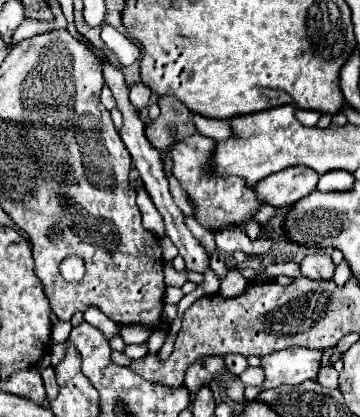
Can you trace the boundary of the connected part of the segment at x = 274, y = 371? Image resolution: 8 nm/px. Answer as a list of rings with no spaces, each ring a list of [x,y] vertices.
[[[289,348],[289,350],[273,352],[273,354],[261,358],[261,368],[265,370],[265,382],[263,382],[263,386],[247,392],[245,396],[249,400],[255,400],[257,394],[263,390],[277,388],[281,384],[297,386],[305,380],[315,380],[317,372],[321,368],[321,356],[323,356],[321,350]]]

